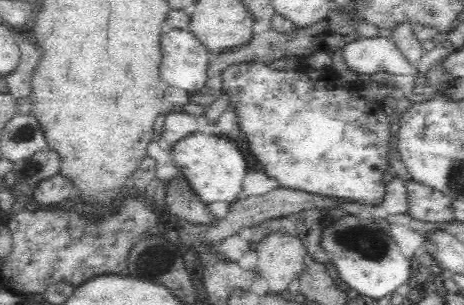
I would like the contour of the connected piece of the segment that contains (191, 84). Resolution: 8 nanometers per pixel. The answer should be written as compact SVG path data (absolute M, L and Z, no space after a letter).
M188 28L164 30L160 35L160 48L163 49L159 63L162 85L179 87L189 94L200 92L207 85L209 51Z

